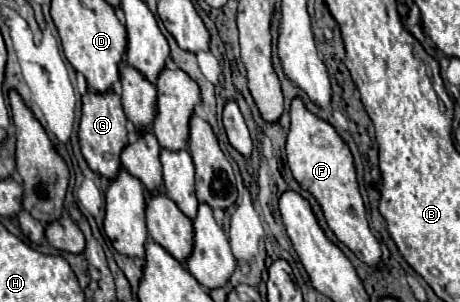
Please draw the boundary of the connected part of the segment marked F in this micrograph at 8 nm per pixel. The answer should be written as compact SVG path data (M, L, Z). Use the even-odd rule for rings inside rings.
M300 96L292 98L290 104L290 132L286 138L286 154L292 176L300 182L304 190L314 194L336 238L346 244L362 262L376 266L382 252L366 220L366 208L358 188L352 152L342 136L336 132L336 128L312 114L304 106L304 100Z

